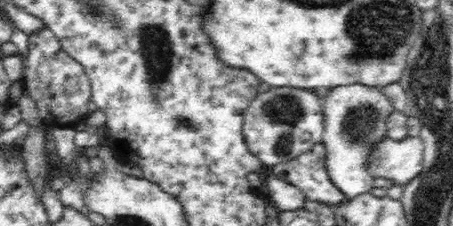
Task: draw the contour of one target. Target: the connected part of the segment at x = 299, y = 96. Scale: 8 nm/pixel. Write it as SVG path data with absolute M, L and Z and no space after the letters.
M271 86L268 91L258 93L245 112L242 125L245 142L253 154L261 158L264 165L295 158L309 152L314 144L322 141L323 114L321 97L309 89L289 86Z

